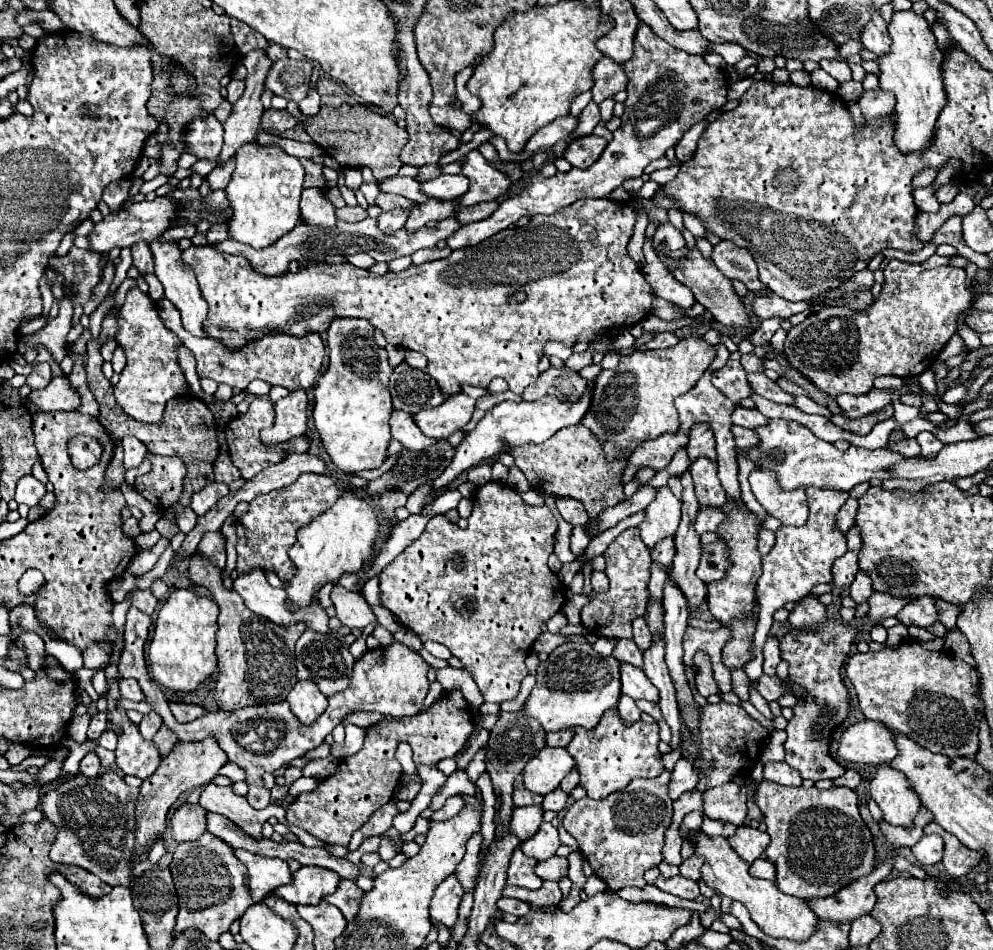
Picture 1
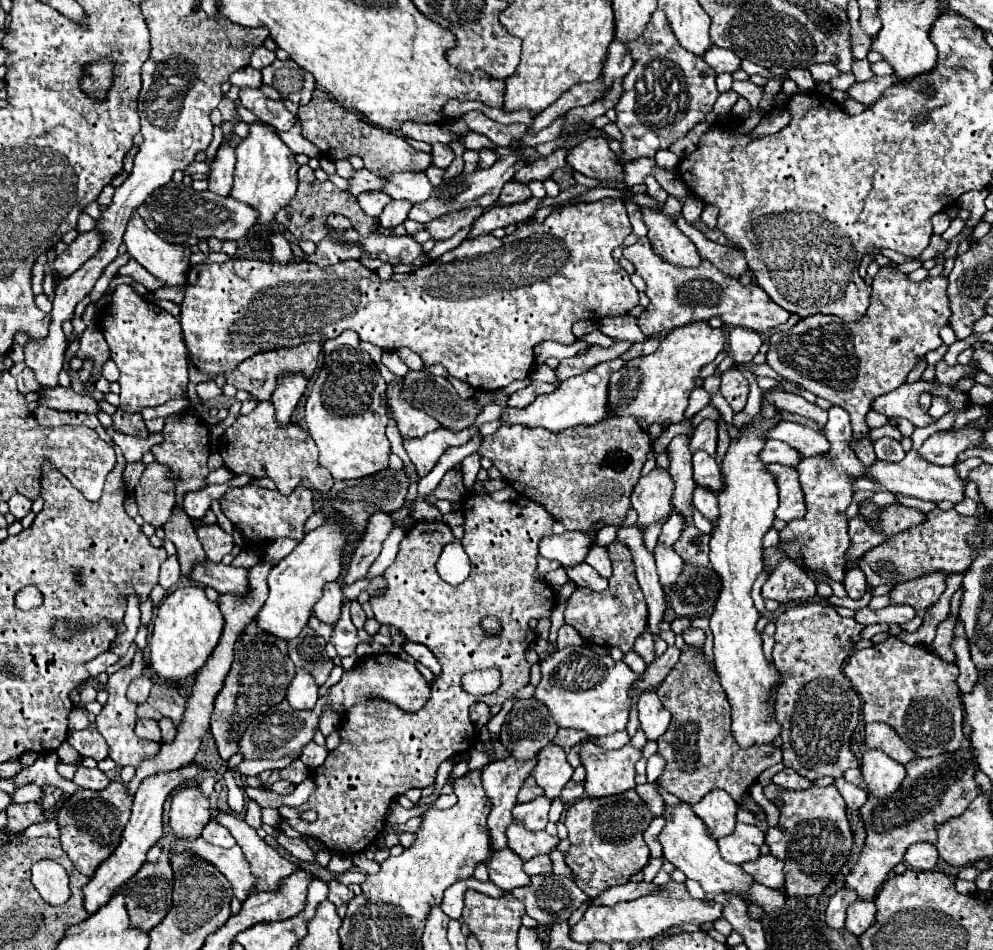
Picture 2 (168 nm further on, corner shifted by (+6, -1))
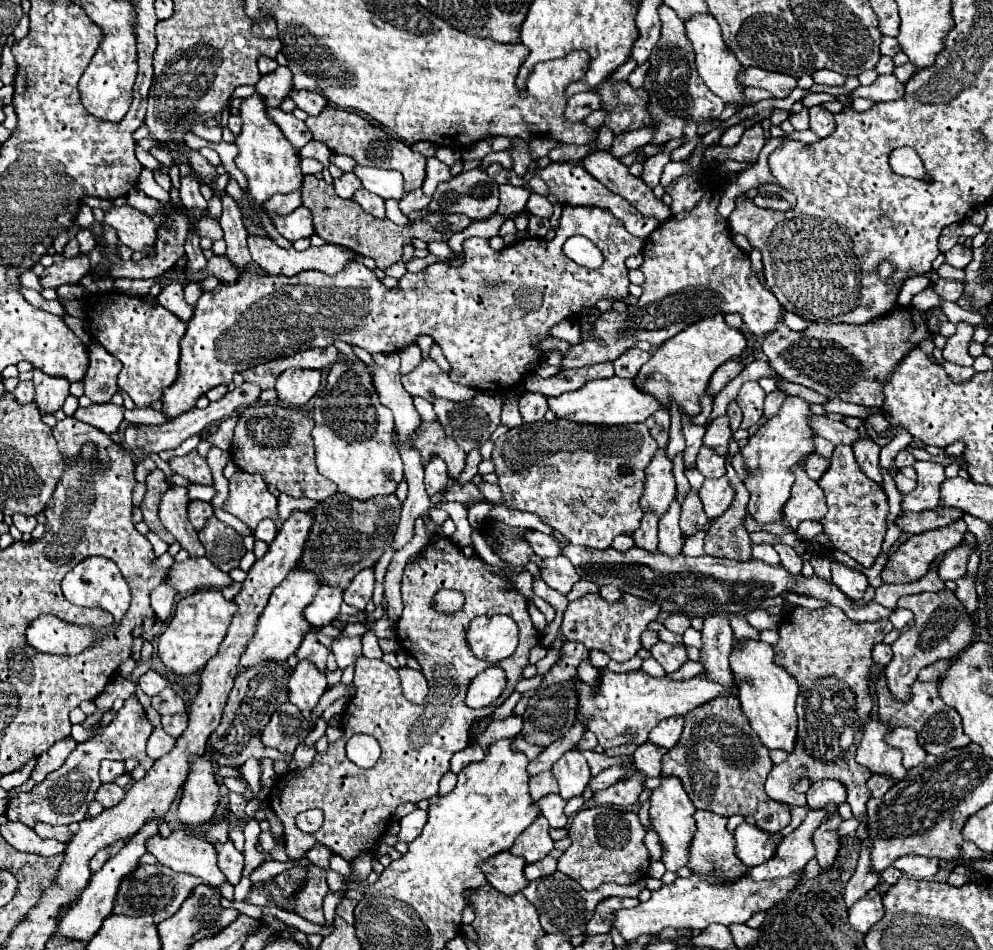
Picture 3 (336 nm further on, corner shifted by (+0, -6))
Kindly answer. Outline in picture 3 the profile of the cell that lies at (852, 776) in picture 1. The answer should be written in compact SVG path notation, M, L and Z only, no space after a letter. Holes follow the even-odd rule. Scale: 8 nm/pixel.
M871 775L867 779L867 789L871 791L871 797L883 797L889 789L891 789L891 781L889 779L883 779L881 775Z

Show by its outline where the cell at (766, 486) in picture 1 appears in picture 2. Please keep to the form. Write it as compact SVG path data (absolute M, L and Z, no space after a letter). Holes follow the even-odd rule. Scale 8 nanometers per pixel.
M769 464L767 466L777 476L779 486L779 508L777 518L791 522L805 516L805 496L797 482L797 470L781 464Z

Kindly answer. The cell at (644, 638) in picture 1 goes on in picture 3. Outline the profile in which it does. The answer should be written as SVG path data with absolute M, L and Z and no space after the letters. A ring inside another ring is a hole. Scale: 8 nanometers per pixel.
M655 643L651 649L649 649L651 657L655 657L657 663L661 663L661 667L665 669L665 673L671 673L671 671L677 671L685 661L687 661L687 653L685 653L685 647L673 647L669 643Z

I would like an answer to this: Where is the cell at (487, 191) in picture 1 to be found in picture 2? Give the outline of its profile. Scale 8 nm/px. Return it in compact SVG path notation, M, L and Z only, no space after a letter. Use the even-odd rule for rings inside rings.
M507 182L501 190L499 196L499 204L517 204L517 202L525 202L529 200L533 194L527 186L519 184L519 182Z

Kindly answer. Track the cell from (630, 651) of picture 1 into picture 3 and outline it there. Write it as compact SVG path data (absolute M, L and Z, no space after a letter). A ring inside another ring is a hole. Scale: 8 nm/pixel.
M649 657L649 659L645 659L643 661L643 665L641 665L641 669L645 671L645 673L651 673L653 677L663 677L665 675L665 671L663 671L663 667L653 659L653 657Z

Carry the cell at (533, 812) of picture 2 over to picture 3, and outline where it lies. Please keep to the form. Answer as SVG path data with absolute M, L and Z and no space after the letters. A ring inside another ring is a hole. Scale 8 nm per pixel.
M553 793L553 795L547 795L547 797L539 799L535 805L539 807L541 815L549 821L549 825L551 825L553 829L561 829L561 827L565 827L565 825L567 825L567 817L563 815L565 801L563 801L557 793Z

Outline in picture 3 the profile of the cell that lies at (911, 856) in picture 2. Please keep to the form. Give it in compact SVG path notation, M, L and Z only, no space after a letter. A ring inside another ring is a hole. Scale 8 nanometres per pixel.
M905 855L903 859L897 859L893 865L913 879L931 879L939 869L939 859L923 855Z

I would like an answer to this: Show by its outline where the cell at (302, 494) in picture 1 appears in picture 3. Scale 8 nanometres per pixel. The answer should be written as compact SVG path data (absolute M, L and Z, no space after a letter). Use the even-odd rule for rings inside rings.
M239 469L229 479L229 497L223 509L241 519L251 531L255 531L263 519L279 521L277 499L267 491L261 475L249 475Z

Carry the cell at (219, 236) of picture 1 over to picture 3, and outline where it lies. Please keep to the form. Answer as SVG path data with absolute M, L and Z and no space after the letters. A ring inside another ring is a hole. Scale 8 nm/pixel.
M213 255L205 267L205 271L201 271L195 281L203 281L205 275L213 273L219 281L227 281L227 283L235 283L235 279L239 277L239 269L233 265L233 261L227 255Z

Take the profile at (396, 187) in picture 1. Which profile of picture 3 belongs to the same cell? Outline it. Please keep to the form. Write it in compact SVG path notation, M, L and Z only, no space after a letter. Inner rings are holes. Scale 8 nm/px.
M343 173L343 177L335 181L335 191L343 199L351 199L359 189L363 189L363 185L355 173Z

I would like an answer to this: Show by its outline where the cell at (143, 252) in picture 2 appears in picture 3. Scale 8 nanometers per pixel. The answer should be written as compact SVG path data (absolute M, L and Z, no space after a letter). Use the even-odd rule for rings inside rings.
M131 205L113 207L105 211L103 223L115 227L123 245L131 251L145 251L147 257L155 257L155 223L149 215L137 211Z

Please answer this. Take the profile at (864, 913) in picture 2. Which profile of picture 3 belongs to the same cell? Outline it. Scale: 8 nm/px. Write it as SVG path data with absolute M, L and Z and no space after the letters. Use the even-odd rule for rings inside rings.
M871 889L869 895L863 897L863 901L855 903L849 909L849 923L853 925L853 929L867 933L879 919L883 917L883 903L881 903L881 895Z

